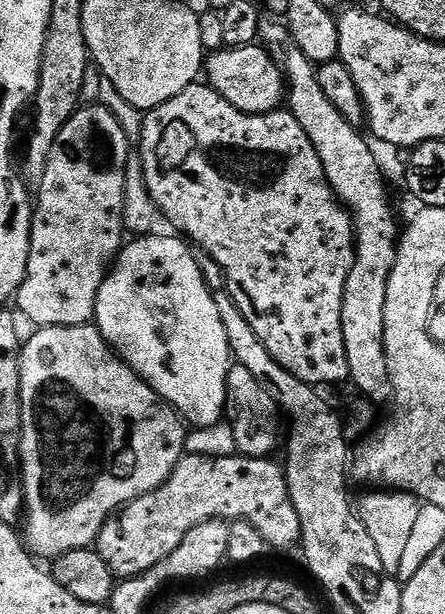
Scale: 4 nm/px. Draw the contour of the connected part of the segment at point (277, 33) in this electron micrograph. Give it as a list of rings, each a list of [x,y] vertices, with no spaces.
[[[273,18],[262,19],[260,43],[277,61],[284,72],[290,90],[287,108],[307,132],[316,148],[328,184],[354,221],[354,260],[344,284],[343,340],[347,351],[349,378],[360,395],[374,405],[384,404],[392,396],[384,344],[385,302],[387,280],[397,262],[399,226],[391,215],[385,180],[374,152],[359,134],[360,129],[341,114],[325,95],[318,82],[316,67],[295,45],[288,27]]]

